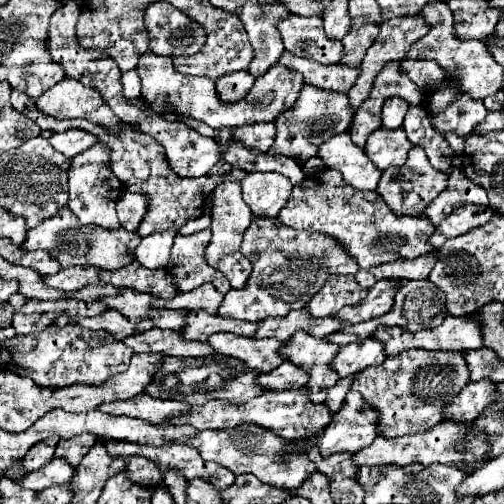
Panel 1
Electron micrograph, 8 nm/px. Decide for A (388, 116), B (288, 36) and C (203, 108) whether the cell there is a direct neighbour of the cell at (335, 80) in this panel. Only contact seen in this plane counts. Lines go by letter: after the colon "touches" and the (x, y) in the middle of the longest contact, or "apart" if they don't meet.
A: apart
B: touches (310, 58)
C: touches (293, 70)

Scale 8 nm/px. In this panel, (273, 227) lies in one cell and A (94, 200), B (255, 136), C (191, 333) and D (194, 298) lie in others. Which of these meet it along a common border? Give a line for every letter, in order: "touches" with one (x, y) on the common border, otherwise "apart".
A: apart
B: apart
C: touches (235, 318)
D: touches (219, 305)

